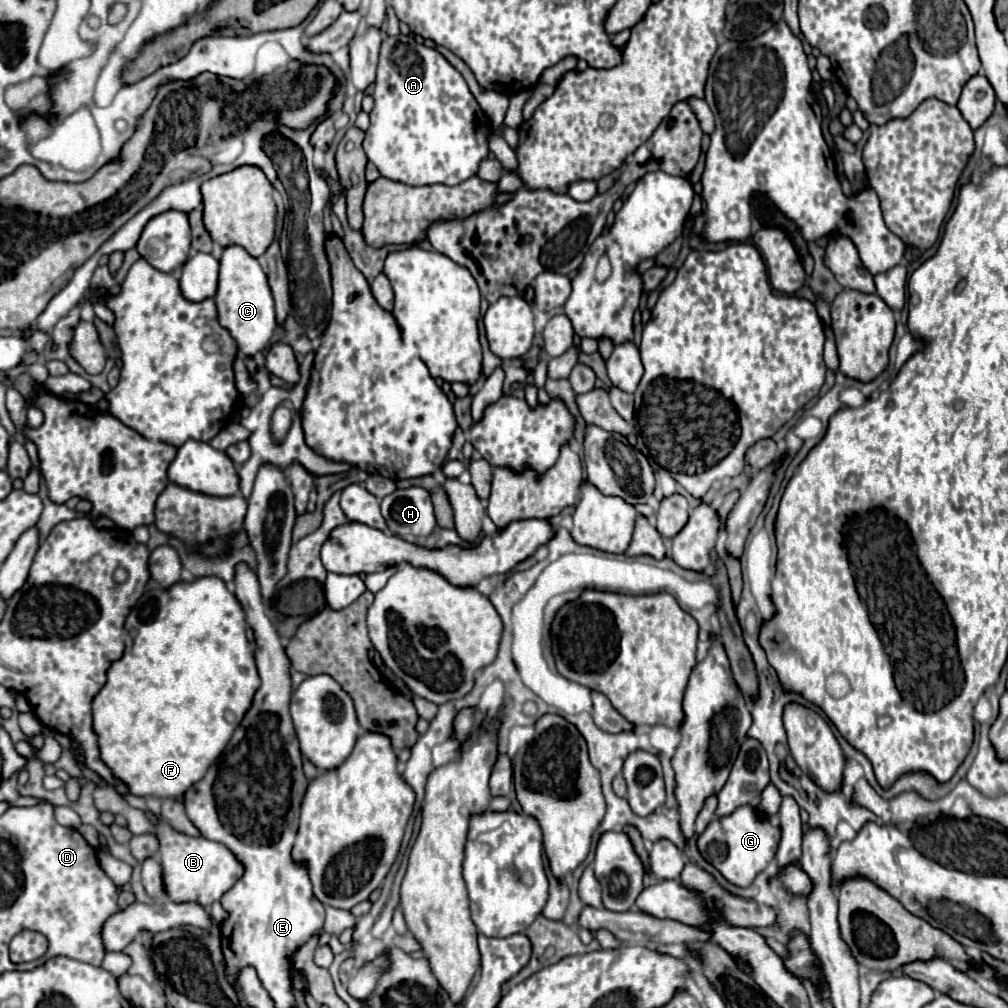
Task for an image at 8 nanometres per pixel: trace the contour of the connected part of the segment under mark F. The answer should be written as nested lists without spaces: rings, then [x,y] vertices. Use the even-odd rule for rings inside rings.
[[[199,577],[193,583],[175,583],[169,589],[151,589],[137,601],[137,605],[131,609],[131,613],[125,621],[125,653],[107,671],[107,683],[93,699],[93,707],[91,707],[93,731],[97,733],[101,761],[111,769],[115,779],[119,779],[123,785],[127,785],[131,795],[159,797],[159,799],[179,797],[185,793],[185,789],[189,789],[189,785],[197,783],[205,775],[209,765],[223,753],[225,745],[229,743],[229,737],[241,723],[243,715],[247,713],[249,705],[252,704],[255,691],[259,689],[257,659],[253,657],[253,653],[255,656],[255,649],[257,649],[255,640],[254,644],[251,649],[249,641],[245,637],[245,615],[243,615],[239,601],[235,599],[233,593],[227,591],[225,583],[217,577]]]

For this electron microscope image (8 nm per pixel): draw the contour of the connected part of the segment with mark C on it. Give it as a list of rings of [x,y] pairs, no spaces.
[[[229,245],[223,247],[221,255],[221,271],[219,271],[219,289],[215,295],[219,323],[231,333],[237,341],[239,351],[245,355],[255,355],[265,349],[277,329],[275,309],[271,289],[267,285],[267,275],[261,269],[259,261],[251,257],[243,247]]]

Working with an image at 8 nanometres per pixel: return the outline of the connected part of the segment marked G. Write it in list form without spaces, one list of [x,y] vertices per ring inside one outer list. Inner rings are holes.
[[[743,805],[725,817],[715,817],[699,835],[697,847],[701,855],[733,885],[747,887],[775,857],[781,841],[781,827],[773,825],[769,817],[761,815],[757,807]]]

